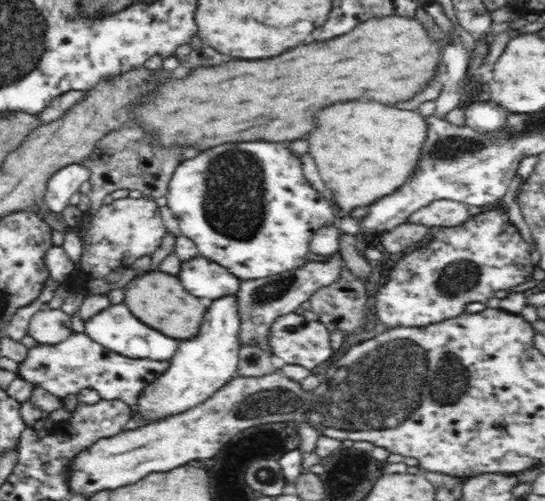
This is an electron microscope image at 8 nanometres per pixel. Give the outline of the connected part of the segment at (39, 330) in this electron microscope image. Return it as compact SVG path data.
M44 308L33 314L28 332L39 344L56 344L72 334L72 319L61 309Z

